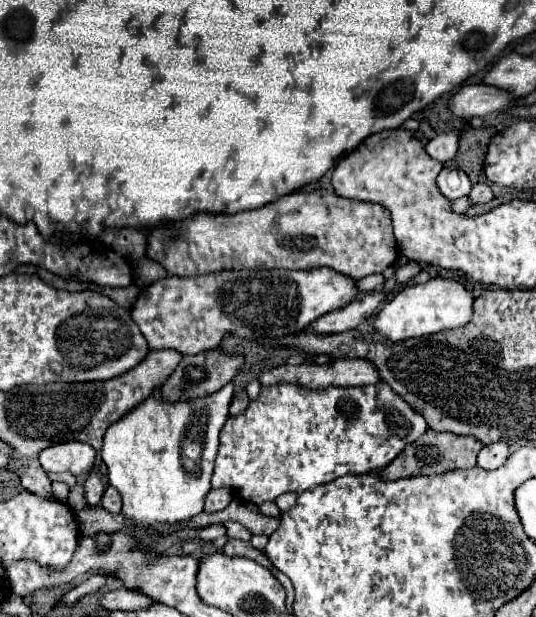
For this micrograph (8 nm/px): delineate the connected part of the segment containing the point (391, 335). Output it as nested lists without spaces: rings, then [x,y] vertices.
[[[434,277],[428,283],[412,285],[402,289],[388,301],[372,319],[372,327],[378,335],[386,337],[388,341],[402,341],[410,337],[422,337],[430,333],[438,333],[444,329],[456,329],[470,321],[472,317],[472,295],[466,287],[454,279]]]

